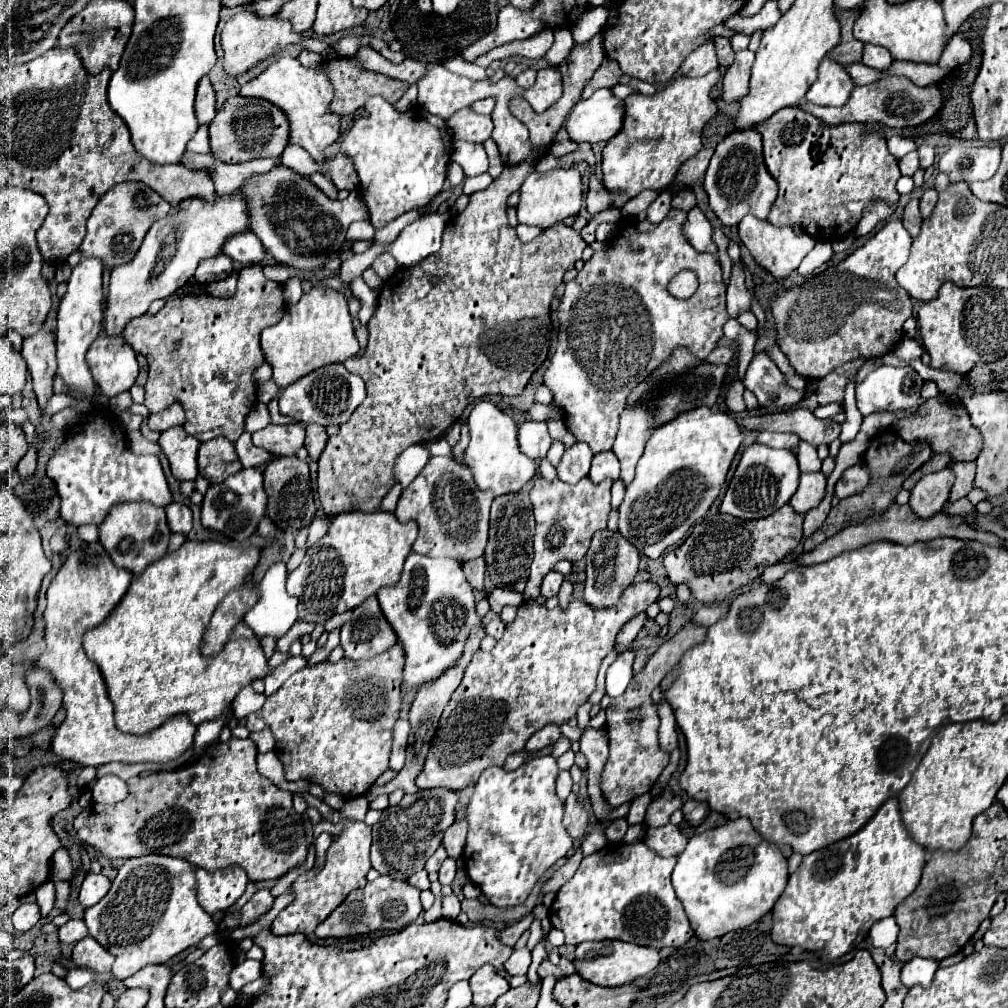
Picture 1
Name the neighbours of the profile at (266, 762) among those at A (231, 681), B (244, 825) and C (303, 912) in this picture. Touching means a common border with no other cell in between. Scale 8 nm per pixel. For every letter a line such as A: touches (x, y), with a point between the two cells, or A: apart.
A: apart
B: touches (269, 778)
C: touches (301, 791)

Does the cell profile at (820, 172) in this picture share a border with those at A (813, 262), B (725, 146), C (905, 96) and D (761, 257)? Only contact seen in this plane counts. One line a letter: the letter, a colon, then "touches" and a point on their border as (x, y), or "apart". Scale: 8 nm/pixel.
A: touches (824, 240)
B: touches (767, 170)
C: touches (827, 124)
D: touches (777, 225)

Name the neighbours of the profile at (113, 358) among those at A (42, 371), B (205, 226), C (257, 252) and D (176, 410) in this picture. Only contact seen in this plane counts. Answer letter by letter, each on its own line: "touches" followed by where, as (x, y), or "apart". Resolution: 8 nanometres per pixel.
A: apart
B: touches (111, 335)
C: apart
D: apart

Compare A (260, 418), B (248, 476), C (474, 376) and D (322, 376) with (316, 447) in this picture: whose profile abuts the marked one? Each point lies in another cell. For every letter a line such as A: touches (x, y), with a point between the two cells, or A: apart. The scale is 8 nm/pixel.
A: apart
B: apart
C: touches (323, 448)
D: touches (315, 423)

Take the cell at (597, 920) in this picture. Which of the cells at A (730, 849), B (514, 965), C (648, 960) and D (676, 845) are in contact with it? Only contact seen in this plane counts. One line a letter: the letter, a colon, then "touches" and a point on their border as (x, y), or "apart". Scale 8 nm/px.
A: touches (679, 899)
B: apart
C: touches (620, 940)
D: touches (656, 851)

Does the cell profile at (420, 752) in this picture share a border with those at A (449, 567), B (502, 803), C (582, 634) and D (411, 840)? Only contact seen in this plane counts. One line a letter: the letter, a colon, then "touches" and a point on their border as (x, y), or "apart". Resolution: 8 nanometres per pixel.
A: touches (455, 662)
B: apart
C: touches (439, 720)
D: touches (413, 794)

